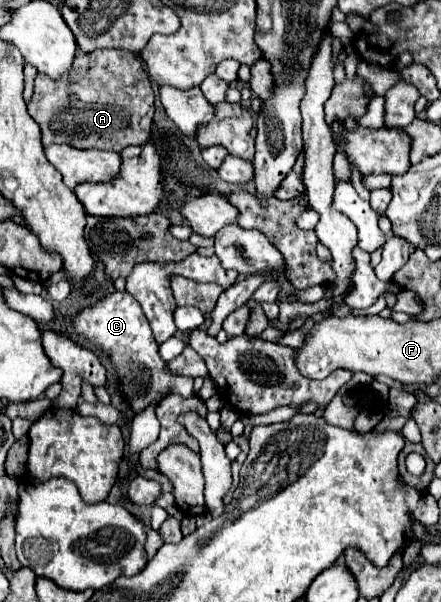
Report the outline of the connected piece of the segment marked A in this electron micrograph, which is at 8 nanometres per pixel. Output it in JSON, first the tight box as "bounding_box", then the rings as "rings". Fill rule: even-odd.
{"bounding_box":[28,48,154,152],"rings":[[[110,48],[94,50],[90,54],[76,56],[74,70],[62,80],[50,80],[46,74],[38,74],[34,80],[34,96],[28,102],[28,114],[40,126],[44,146],[68,144],[82,150],[98,148],[122,152],[126,146],[144,146],[148,142],[154,116],[154,92],[142,62],[132,52]]]}

